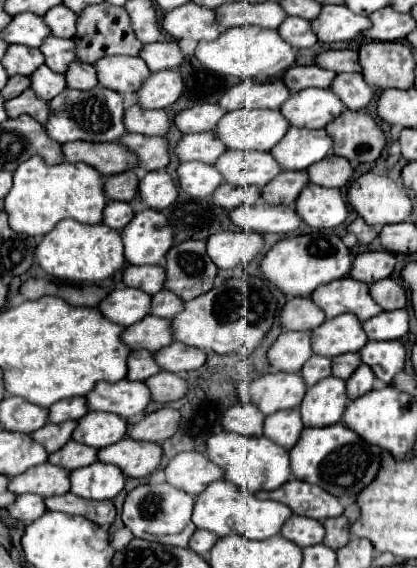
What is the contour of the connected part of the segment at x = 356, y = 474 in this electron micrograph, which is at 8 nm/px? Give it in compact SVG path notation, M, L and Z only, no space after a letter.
M343 423L305 429L289 455L293 477L319 485L335 497L357 497L367 485L375 481L381 469L381 451L375 451Z

